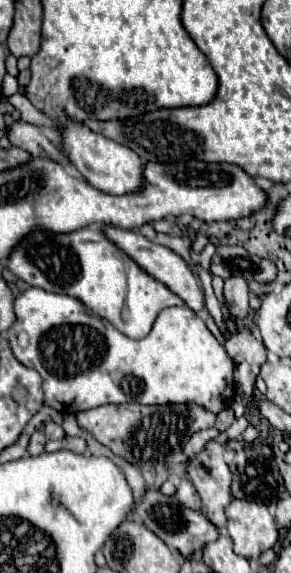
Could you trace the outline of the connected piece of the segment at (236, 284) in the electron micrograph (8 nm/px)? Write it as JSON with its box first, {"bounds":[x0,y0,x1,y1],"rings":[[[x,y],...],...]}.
{"bounds":[225,277,249,319],"rings":[[[243,277],[225,279],[225,303],[233,319],[243,319],[249,313],[249,287]]]}

